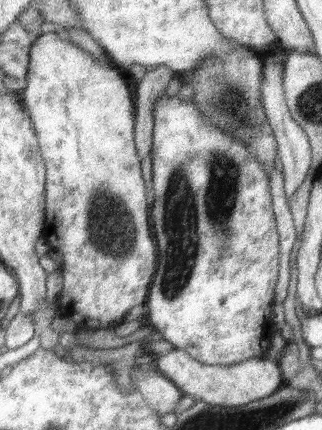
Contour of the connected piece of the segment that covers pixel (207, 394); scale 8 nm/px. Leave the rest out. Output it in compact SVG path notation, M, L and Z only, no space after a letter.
M177 349L161 356L157 364L161 373L175 381L185 394L193 396L195 401L203 400L213 405L241 407L251 401L265 399L285 385L279 363L266 356L245 359L243 363L233 365L209 365L193 358L187 351Z

